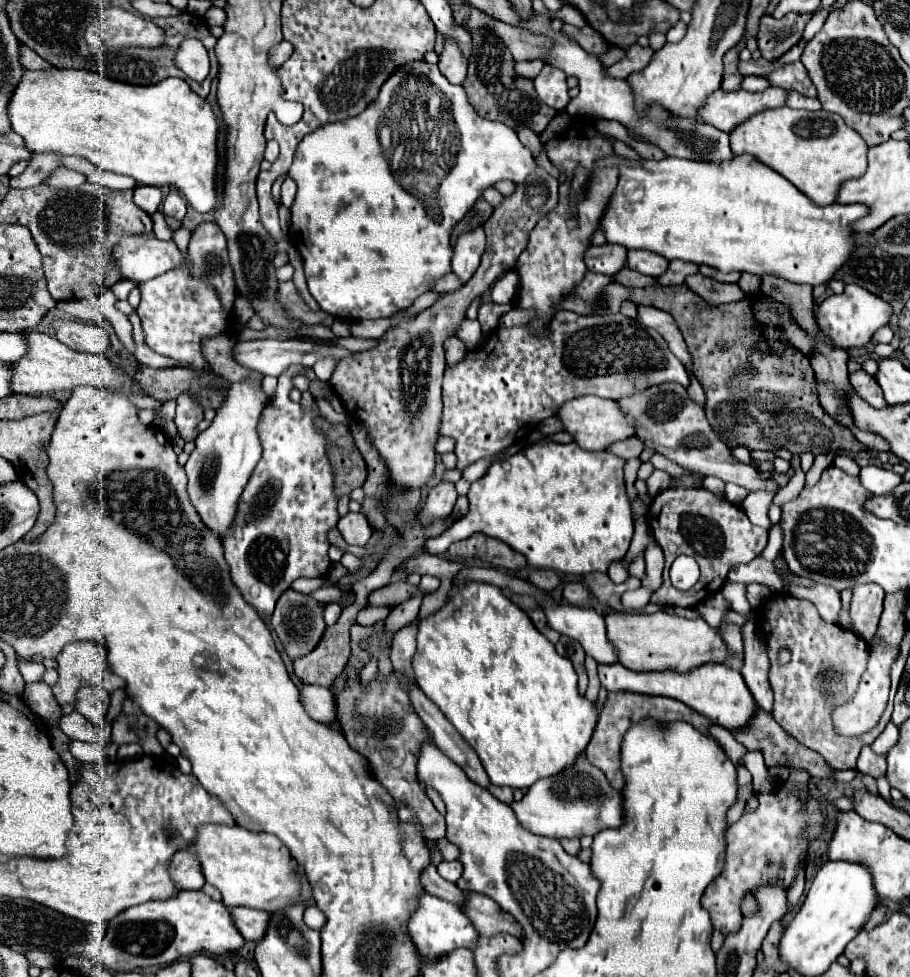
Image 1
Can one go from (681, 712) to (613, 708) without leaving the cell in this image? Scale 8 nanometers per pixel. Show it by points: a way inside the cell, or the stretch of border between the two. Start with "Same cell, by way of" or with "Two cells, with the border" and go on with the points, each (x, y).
Same cell, by way of (649, 700)

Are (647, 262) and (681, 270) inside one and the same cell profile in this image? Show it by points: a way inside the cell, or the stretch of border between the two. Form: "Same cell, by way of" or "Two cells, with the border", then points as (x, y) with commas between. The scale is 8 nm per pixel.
Two cells, with the border (656, 279), (660, 278), (663, 274), (665, 274), (665, 272), (668, 270), (670, 261)

